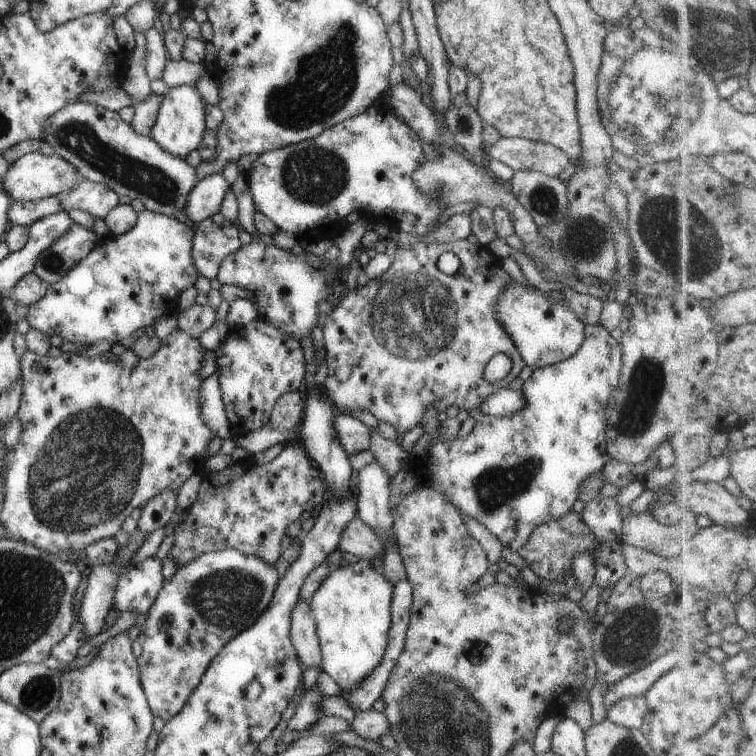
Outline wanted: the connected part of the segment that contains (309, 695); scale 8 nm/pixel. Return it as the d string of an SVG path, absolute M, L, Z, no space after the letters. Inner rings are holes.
M317 685L304 691L300 704L295 708L294 716L287 722L289 733L306 732L314 722L318 722L323 716L320 712L322 700L324 696L320 694Z

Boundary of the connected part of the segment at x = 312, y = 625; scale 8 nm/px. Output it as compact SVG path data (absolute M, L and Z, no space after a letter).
M298 597L292 610L291 640L299 661L304 669L320 668L322 671L322 652L316 630L316 621L312 616L310 601Z

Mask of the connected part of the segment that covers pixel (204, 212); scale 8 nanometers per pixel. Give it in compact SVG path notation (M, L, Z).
M208 174L192 188L184 212L190 224L202 222L219 212L224 194L231 188L222 174Z

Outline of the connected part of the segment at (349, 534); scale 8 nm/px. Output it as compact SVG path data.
M357 516L343 528L340 549L353 560L360 561L374 560L385 554L378 534Z

